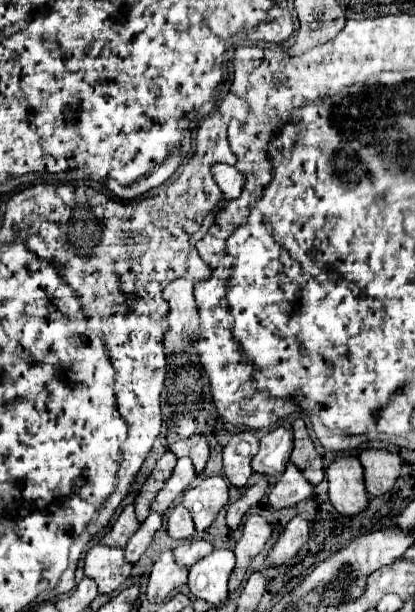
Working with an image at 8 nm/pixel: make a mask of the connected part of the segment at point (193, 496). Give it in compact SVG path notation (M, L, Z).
M220 475L206 477L198 487L184 491L184 507L190 511L198 531L204 531L212 525L218 511L228 503L228 483Z

